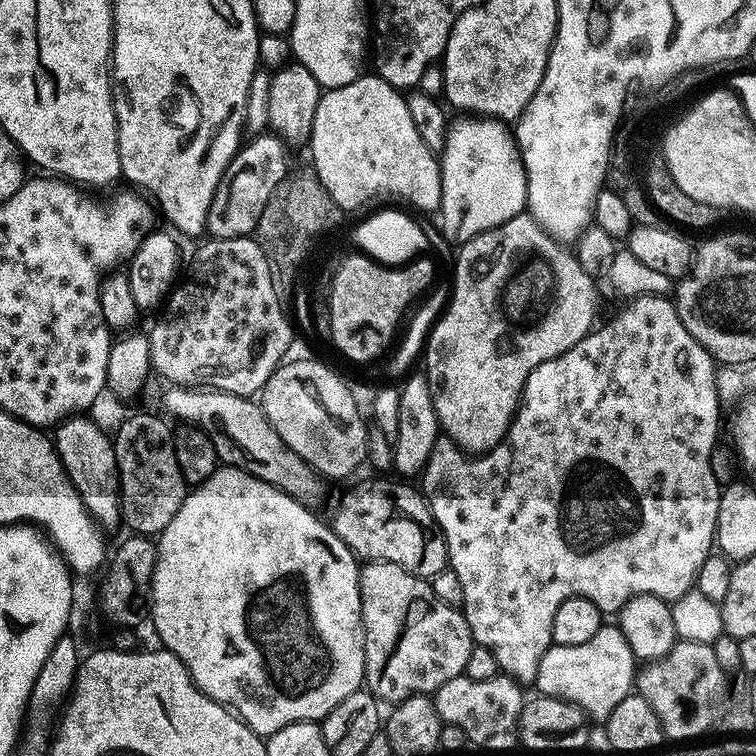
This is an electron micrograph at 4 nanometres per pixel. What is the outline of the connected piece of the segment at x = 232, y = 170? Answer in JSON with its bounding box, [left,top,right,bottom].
[206,134,285,240]

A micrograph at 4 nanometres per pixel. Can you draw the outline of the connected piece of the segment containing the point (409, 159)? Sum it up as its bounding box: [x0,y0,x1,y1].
[311,74,442,214]

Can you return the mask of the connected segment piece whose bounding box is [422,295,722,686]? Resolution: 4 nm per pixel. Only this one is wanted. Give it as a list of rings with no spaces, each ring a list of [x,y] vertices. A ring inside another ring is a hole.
[[[637,295],[627,303],[621,316],[606,325],[601,332],[589,332],[570,350],[542,362],[542,366],[533,370],[520,395],[520,407],[512,417],[512,425],[497,448],[469,458],[451,440],[440,438],[422,473],[422,492],[427,497],[438,526],[444,531],[450,570],[458,574],[462,581],[462,611],[472,631],[473,641],[479,647],[490,650],[500,672],[520,686],[535,685],[538,666],[553,645],[554,614],[558,606],[566,602],[566,598],[586,598],[604,614],[619,613],[620,607],[629,598],[642,594],[673,602],[693,589],[697,583],[697,572],[714,548],[722,491],[722,484],[716,481],[716,472],[712,469],[712,451],[716,448],[722,411],[720,396],[716,393],[717,361],[692,337],[690,330],[682,326],[676,305],[668,296]]]

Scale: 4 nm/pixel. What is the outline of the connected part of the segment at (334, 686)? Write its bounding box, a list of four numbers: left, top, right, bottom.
[150,466,364,736]

